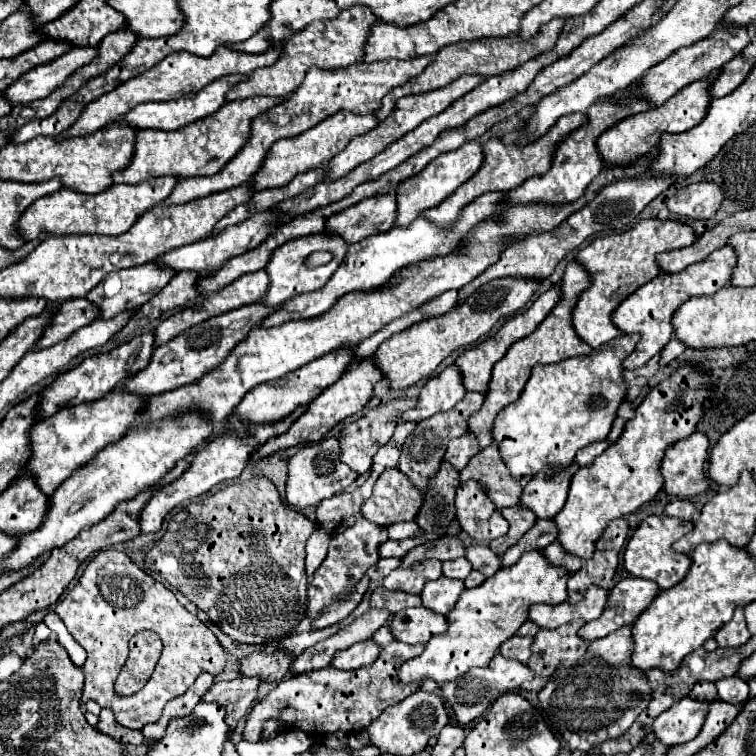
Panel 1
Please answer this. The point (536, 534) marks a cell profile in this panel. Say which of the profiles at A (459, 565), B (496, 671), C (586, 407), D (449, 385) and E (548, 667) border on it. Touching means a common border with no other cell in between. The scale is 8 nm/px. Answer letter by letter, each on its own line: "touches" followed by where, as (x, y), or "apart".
A: apart
B: apart
C: apart
D: apart
E: apart

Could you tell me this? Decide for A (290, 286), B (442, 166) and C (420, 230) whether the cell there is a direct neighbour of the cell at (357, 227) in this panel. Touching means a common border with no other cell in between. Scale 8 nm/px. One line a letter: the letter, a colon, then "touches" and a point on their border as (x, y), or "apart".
A: touches (337, 236)
B: touches (396, 208)
C: touches (371, 235)

